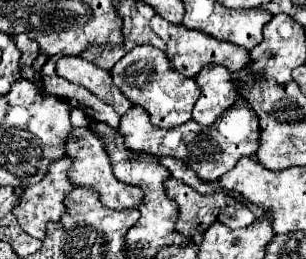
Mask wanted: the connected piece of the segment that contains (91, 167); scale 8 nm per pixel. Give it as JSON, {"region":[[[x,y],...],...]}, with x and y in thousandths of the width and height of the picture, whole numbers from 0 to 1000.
{"region":[[[235,498],[229,529],[222,529],[222,606],[242,606],[242,645],[229,660],[229,691],[242,714],[255,722],[281,722],[301,730],[327,753],[333,792],[359,799],[359,807],[444,807],[464,792],[471,776],[471,745],[458,722],[444,714],[418,714],[418,707],[392,707],[373,676],[366,653],[353,637],[353,598],[340,591],[333,544],[294,514],[294,498]]]}

